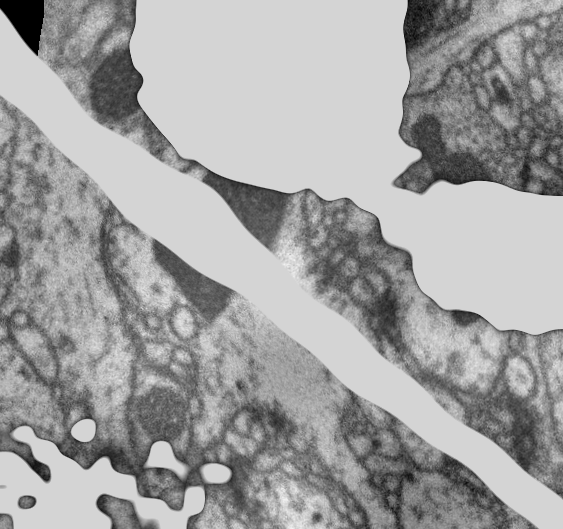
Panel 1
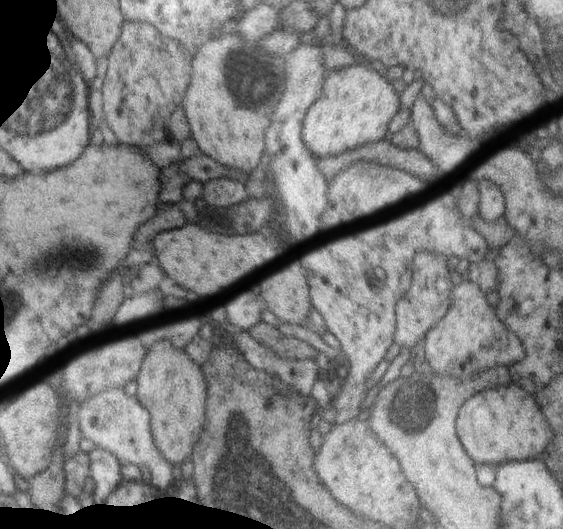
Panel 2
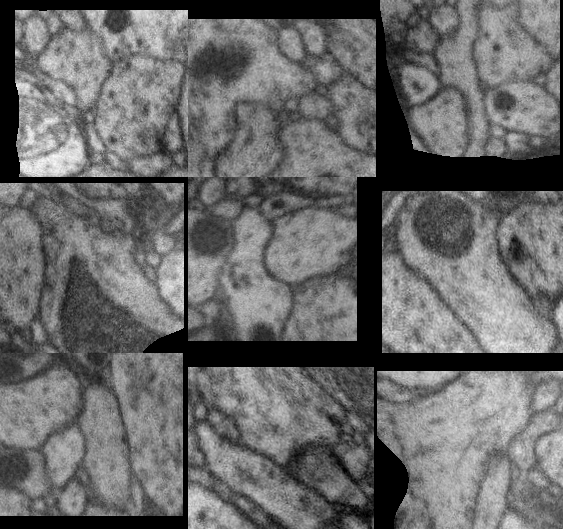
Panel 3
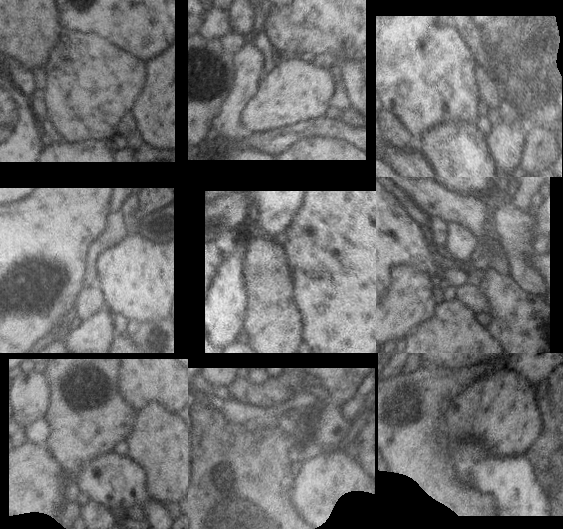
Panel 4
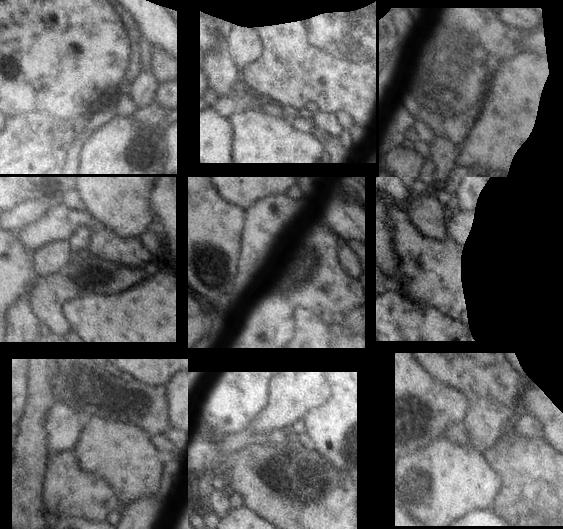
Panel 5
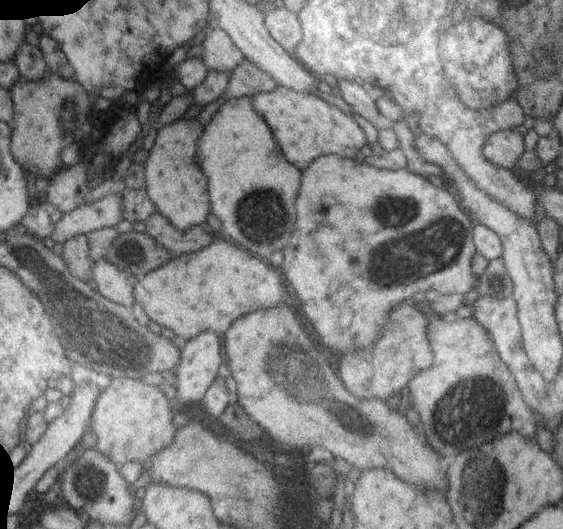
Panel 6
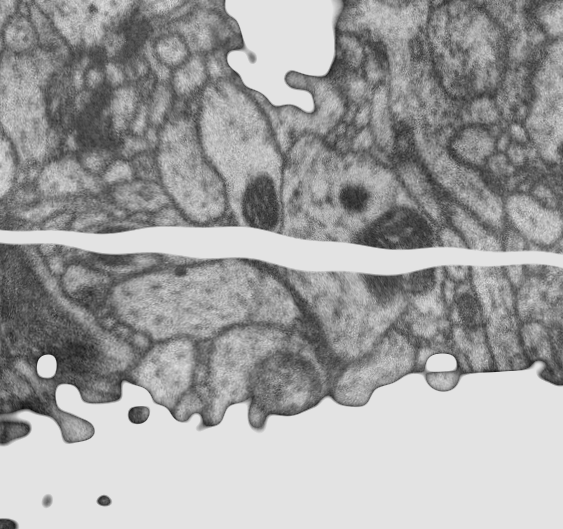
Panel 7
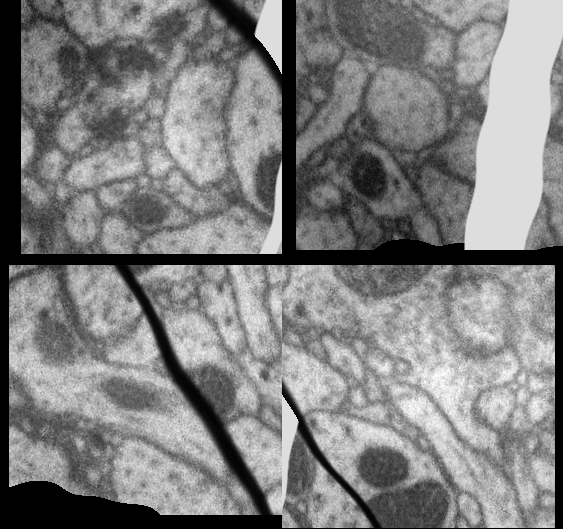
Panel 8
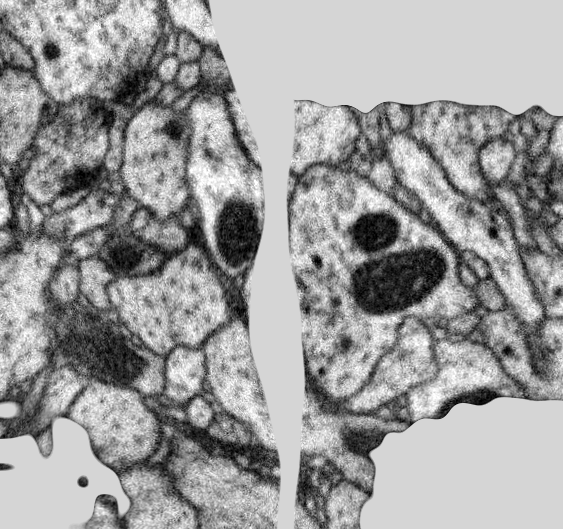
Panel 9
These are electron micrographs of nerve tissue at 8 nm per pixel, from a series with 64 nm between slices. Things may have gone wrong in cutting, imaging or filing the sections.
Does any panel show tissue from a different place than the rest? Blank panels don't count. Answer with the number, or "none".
1

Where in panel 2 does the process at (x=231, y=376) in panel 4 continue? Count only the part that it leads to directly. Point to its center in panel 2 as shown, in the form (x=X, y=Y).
(x=242, y=308)

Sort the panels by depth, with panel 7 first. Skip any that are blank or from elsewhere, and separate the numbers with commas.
7, 6, 8, 9, 5, 3, 2, 4

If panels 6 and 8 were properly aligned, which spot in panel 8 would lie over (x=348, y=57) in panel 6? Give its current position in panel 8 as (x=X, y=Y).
(x=330, y=305)

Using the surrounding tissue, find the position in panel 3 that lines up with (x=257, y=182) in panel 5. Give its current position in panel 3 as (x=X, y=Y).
(x=308, y=262)

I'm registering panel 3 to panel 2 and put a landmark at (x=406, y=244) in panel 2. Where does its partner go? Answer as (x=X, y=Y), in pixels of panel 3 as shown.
(x=229, y=90)

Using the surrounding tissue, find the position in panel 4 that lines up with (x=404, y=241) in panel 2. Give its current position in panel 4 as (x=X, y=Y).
(x=381, y=260)

